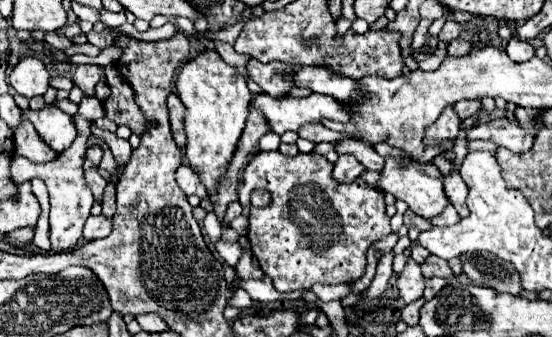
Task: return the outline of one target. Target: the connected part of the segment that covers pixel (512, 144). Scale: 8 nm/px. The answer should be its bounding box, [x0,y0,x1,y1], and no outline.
[467,118,533,154]

